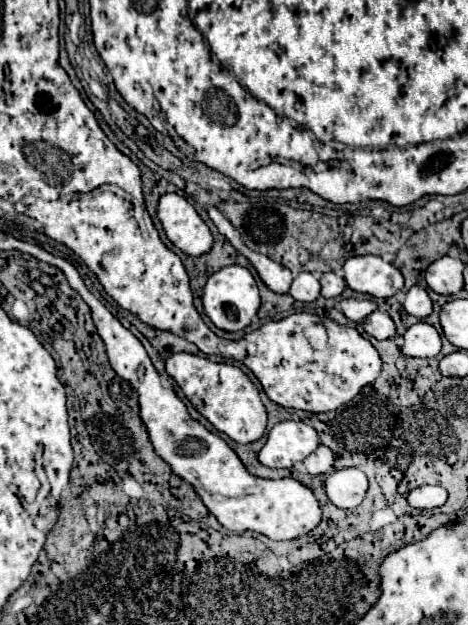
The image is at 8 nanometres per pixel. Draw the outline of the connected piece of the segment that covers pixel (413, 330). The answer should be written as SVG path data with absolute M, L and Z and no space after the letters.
M425 321L411 325L401 341L401 353L409 357L435 357L441 351L441 337L435 327Z

